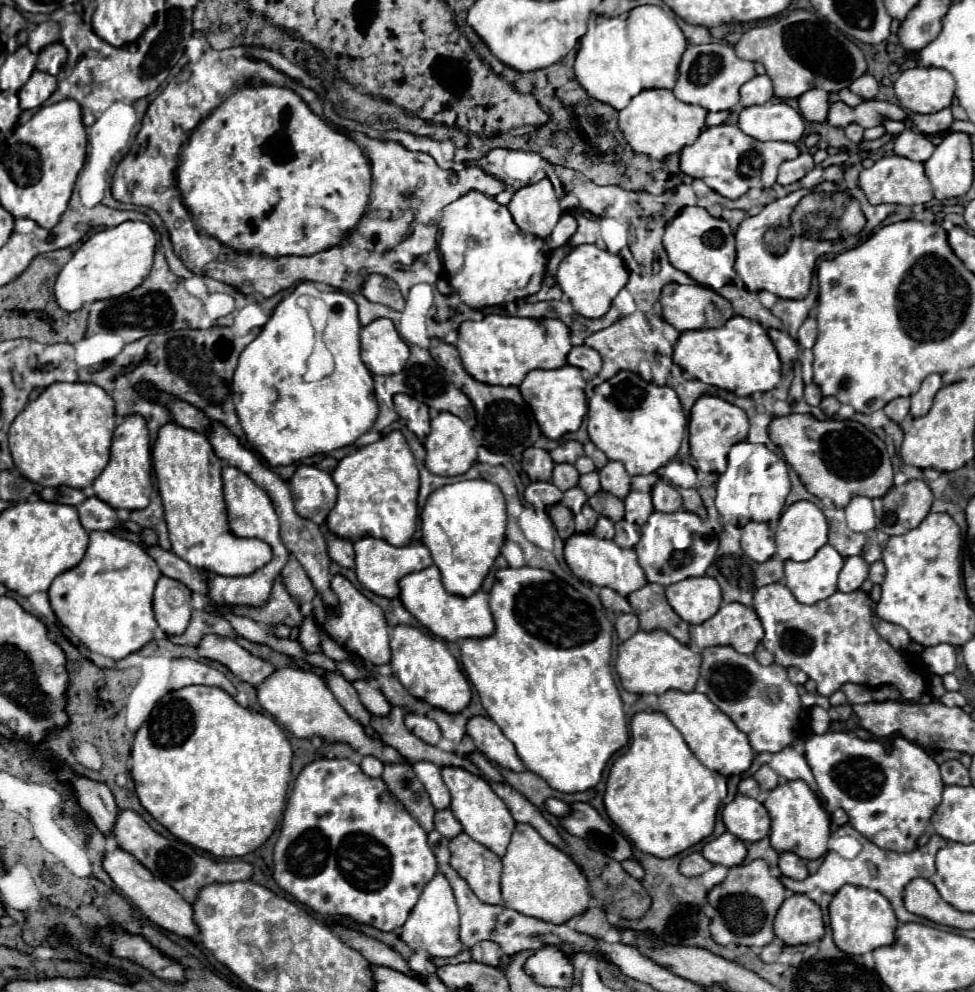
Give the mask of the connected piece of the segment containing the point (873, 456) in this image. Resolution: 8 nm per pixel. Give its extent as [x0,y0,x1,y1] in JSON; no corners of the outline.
[768,414,894,508]

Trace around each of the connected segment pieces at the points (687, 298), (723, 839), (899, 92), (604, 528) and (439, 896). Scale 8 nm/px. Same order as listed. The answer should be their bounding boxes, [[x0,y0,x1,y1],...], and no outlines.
[[660,284,734,332],[702,832,746,866],[894,68,954,114],[594,516,614,538],[400,874,462,958]]

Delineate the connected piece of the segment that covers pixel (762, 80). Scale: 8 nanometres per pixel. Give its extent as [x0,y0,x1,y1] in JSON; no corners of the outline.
[740,76,772,106]

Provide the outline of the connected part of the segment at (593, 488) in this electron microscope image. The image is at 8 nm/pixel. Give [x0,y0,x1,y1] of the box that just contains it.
[578,470,600,496]

